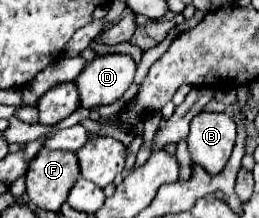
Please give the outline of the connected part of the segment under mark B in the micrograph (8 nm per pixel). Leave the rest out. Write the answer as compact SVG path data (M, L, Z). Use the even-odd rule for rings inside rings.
M201 112L193 118L191 132L187 136L191 160L207 174L219 174L231 156L235 138L237 126L229 114Z

